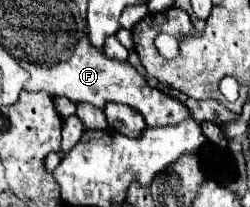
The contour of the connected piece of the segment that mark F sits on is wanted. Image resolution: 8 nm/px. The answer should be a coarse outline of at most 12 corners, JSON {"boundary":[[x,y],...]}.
{"boundary":[[81,39],[67,63],[29,71],[27,91],[121,103],[149,127],[189,117],[125,61]]}

